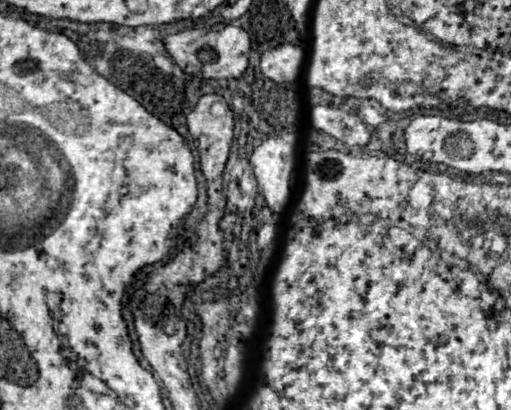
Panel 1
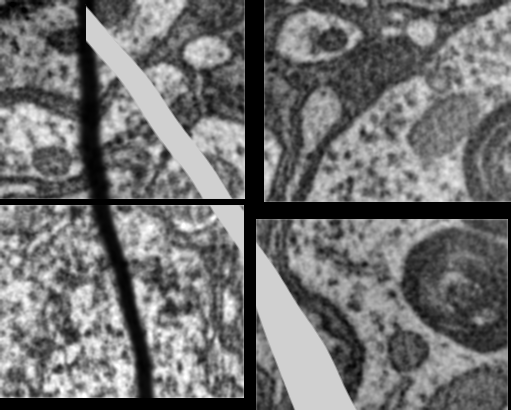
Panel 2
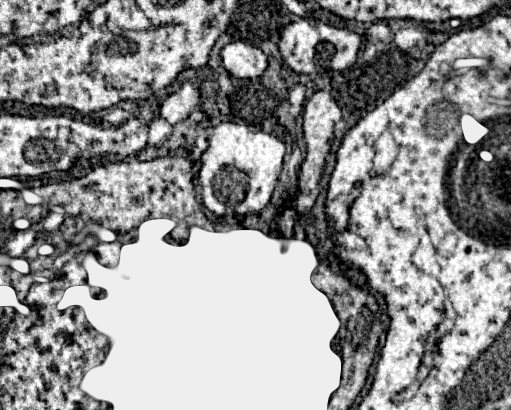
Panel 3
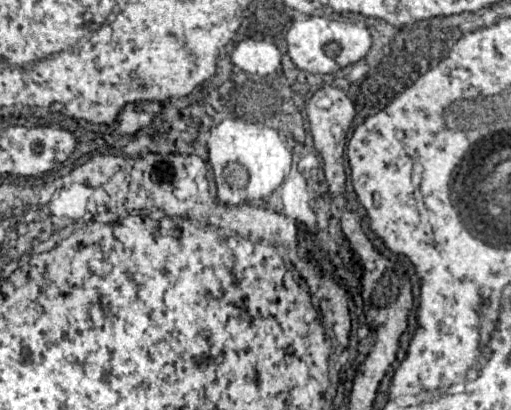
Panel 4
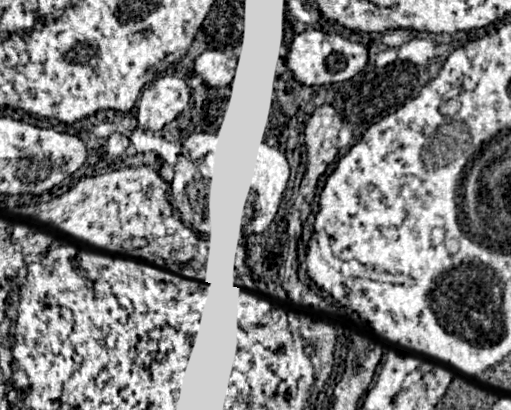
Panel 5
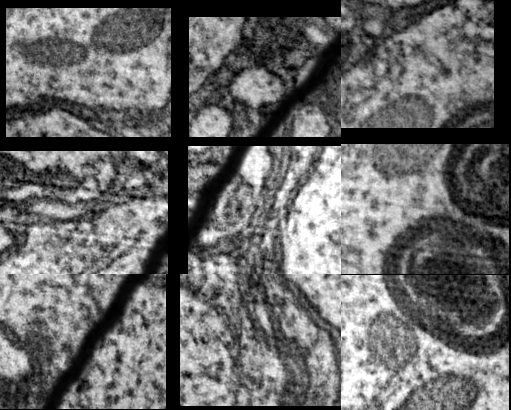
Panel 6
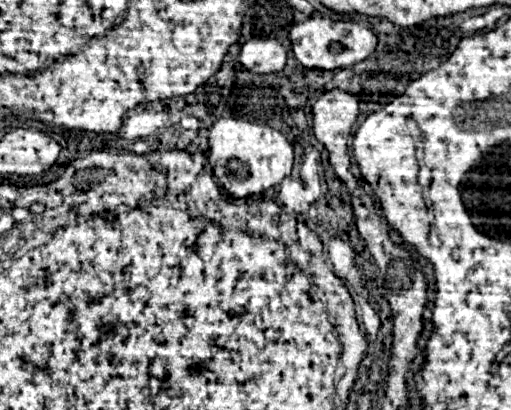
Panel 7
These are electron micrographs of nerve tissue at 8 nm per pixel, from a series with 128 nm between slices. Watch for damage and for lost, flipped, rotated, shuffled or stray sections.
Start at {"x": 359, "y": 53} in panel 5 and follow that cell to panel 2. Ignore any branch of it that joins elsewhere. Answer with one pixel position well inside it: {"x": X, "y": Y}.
{"x": 309, "y": 37}

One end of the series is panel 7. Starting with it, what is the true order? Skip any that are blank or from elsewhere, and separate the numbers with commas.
7, 4, 1, 3, 5, 2, 6

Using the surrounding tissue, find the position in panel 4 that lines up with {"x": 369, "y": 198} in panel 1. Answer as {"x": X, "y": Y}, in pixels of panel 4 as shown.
{"x": 123, "y": 202}

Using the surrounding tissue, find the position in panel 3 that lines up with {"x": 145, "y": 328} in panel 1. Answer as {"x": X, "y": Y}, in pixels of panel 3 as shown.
{"x": 384, "y": 324}

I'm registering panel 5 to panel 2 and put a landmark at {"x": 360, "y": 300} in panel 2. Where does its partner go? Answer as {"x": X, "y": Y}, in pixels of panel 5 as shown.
{"x": 369, "y": 314}

